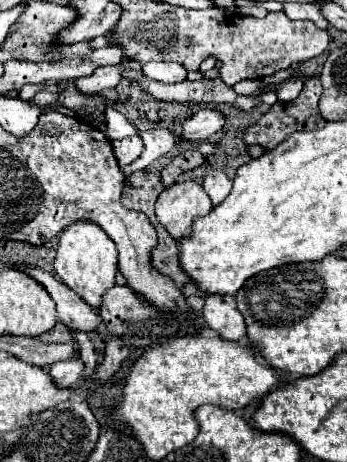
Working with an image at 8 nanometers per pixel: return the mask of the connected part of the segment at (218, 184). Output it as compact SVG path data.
M221 170L209 172L205 176L205 180L203 180L203 190L211 198L213 206L219 206L227 198L227 194L231 192L231 186L233 186L233 180L225 172L221 172Z

